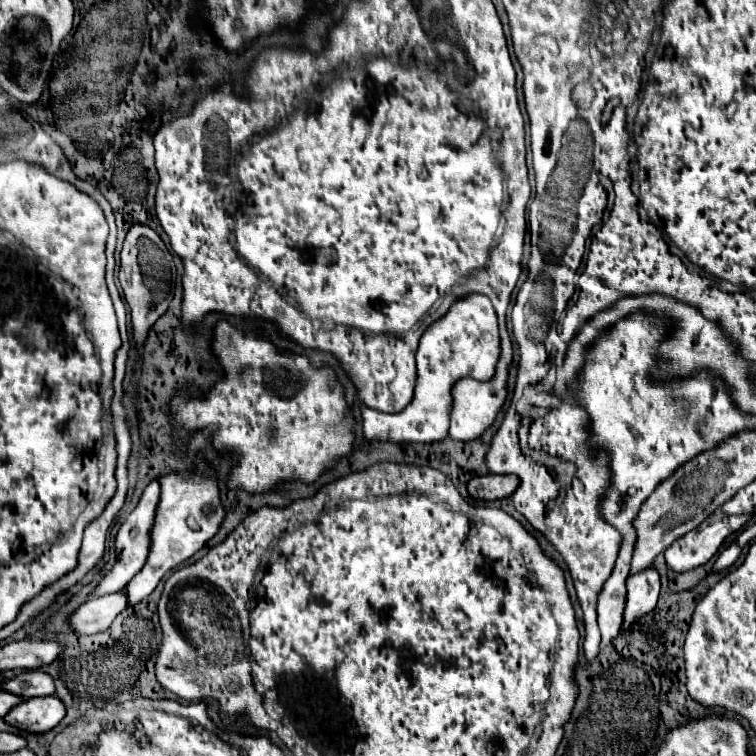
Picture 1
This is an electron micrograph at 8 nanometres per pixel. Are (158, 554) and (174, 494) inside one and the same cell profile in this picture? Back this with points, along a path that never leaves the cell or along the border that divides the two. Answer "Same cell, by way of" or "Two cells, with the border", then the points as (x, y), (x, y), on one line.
Same cell, by way of (163, 524)

